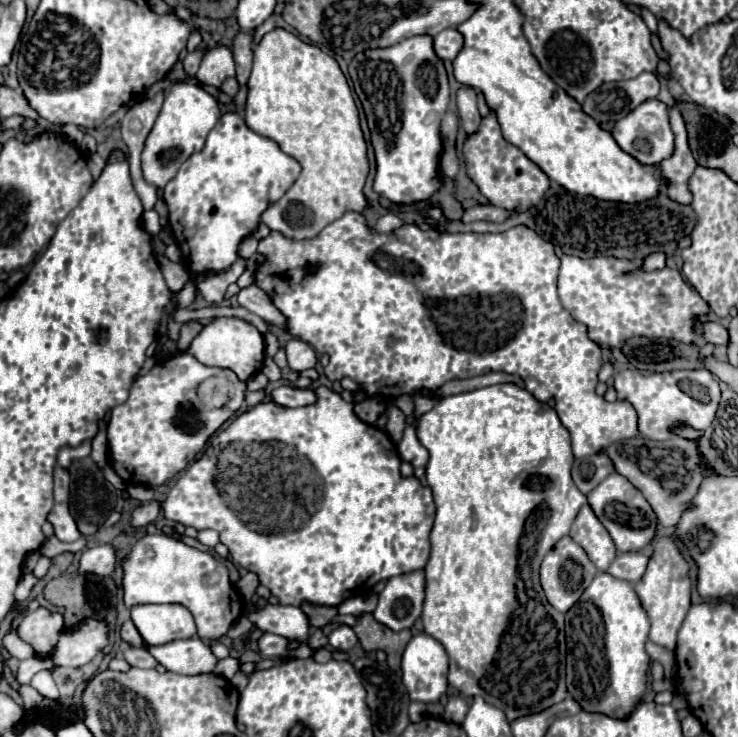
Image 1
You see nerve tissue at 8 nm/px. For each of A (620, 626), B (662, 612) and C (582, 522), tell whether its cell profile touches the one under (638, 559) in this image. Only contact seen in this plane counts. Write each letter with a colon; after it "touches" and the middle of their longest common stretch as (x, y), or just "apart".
A: touches (620, 578)
B: touches (644, 572)
C: touches (611, 563)

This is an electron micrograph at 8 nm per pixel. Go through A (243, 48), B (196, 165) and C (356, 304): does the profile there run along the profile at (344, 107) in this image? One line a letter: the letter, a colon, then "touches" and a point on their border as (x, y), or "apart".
A: touches (252, 64)
B: touches (283, 152)
C: touches (309, 238)

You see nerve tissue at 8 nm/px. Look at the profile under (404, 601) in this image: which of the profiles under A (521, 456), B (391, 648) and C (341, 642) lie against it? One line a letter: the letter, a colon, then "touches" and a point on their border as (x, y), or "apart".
A: touches (424, 592)
B: touches (388, 626)
C: apart

